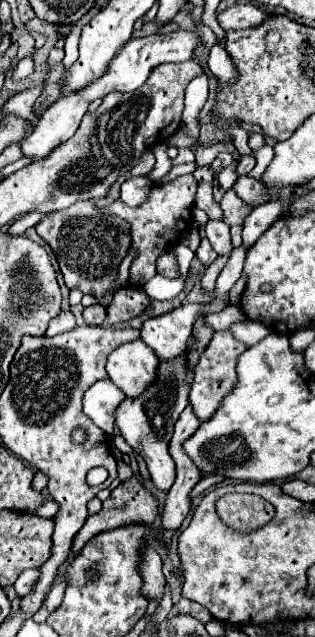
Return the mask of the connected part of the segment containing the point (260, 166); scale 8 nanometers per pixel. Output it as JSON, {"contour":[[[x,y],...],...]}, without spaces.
{"contour":[[[266,144],[266,146],[262,146],[260,150],[256,150],[254,154],[256,154],[256,166],[248,172],[248,176],[262,182],[262,174],[264,174],[268,163],[270,163],[274,157],[274,148]]]}

